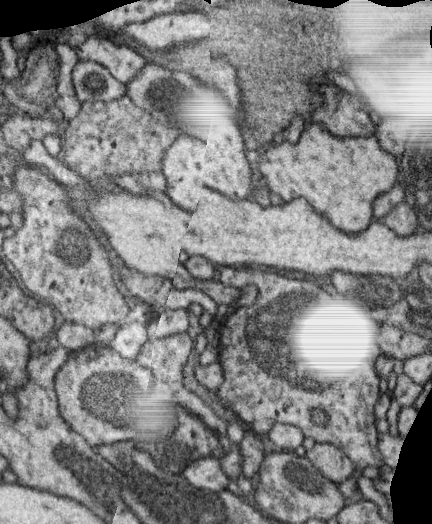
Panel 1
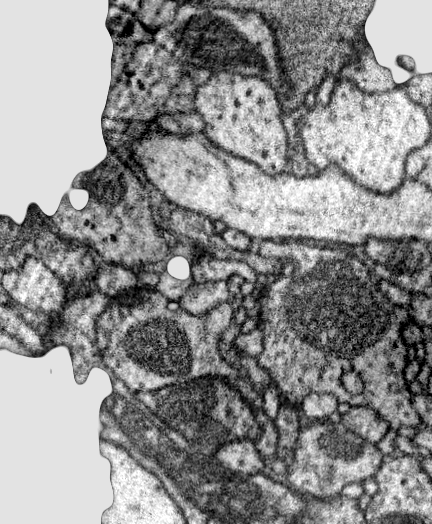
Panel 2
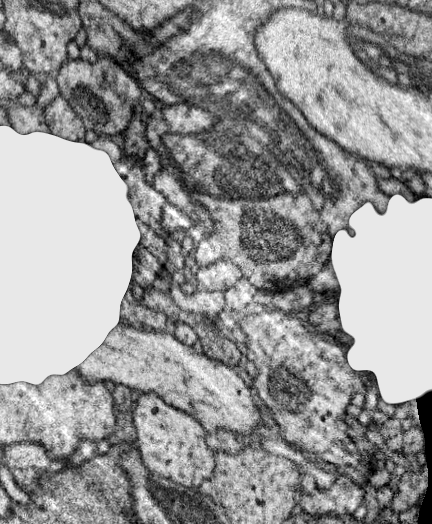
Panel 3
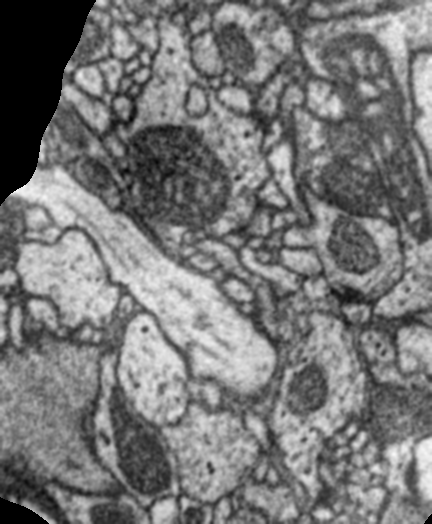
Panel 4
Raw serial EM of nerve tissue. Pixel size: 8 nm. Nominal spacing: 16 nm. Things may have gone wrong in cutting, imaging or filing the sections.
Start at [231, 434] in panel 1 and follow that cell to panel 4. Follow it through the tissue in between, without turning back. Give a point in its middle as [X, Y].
[274, 129]

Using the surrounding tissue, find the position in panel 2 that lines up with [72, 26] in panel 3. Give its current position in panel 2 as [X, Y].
[374, 509]

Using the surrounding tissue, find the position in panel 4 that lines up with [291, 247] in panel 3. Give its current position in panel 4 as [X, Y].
[368, 264]

